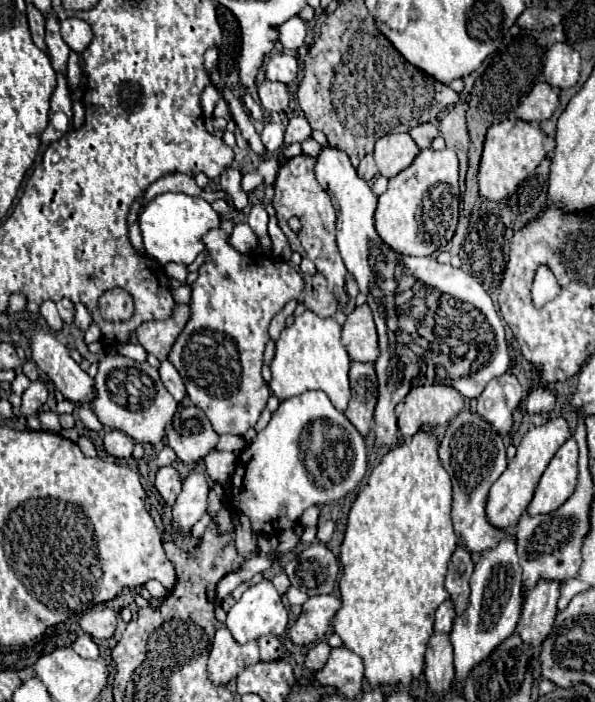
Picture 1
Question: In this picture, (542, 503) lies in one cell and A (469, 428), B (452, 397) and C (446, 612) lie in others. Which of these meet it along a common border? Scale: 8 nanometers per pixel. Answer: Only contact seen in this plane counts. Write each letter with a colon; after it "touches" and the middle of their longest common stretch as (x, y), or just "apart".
A: apart
B: apart
C: apart

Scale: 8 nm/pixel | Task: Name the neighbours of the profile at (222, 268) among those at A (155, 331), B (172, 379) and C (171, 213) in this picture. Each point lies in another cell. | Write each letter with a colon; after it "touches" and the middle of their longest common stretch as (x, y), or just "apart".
A: touches (181, 330)
B: touches (179, 375)
C: touches (208, 231)

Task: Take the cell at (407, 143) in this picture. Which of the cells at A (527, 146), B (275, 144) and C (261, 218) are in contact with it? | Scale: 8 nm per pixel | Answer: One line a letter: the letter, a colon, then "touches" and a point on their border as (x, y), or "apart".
A: apart
B: apart
C: apart

